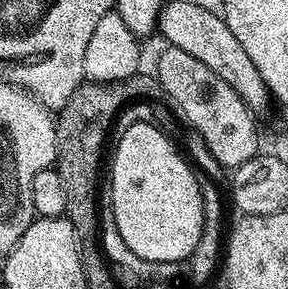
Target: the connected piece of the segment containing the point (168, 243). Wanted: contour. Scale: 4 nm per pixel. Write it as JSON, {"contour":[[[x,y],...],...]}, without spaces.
{"contour":[[[152,124],[131,125],[122,135],[117,136],[114,160],[110,163],[110,195],[112,213],[116,217],[116,229],[145,263],[182,263],[189,260],[197,242],[200,241],[204,225],[204,209],[200,188],[196,185],[195,168],[182,160],[182,155],[170,144],[170,139],[161,131],[161,126]]]}

